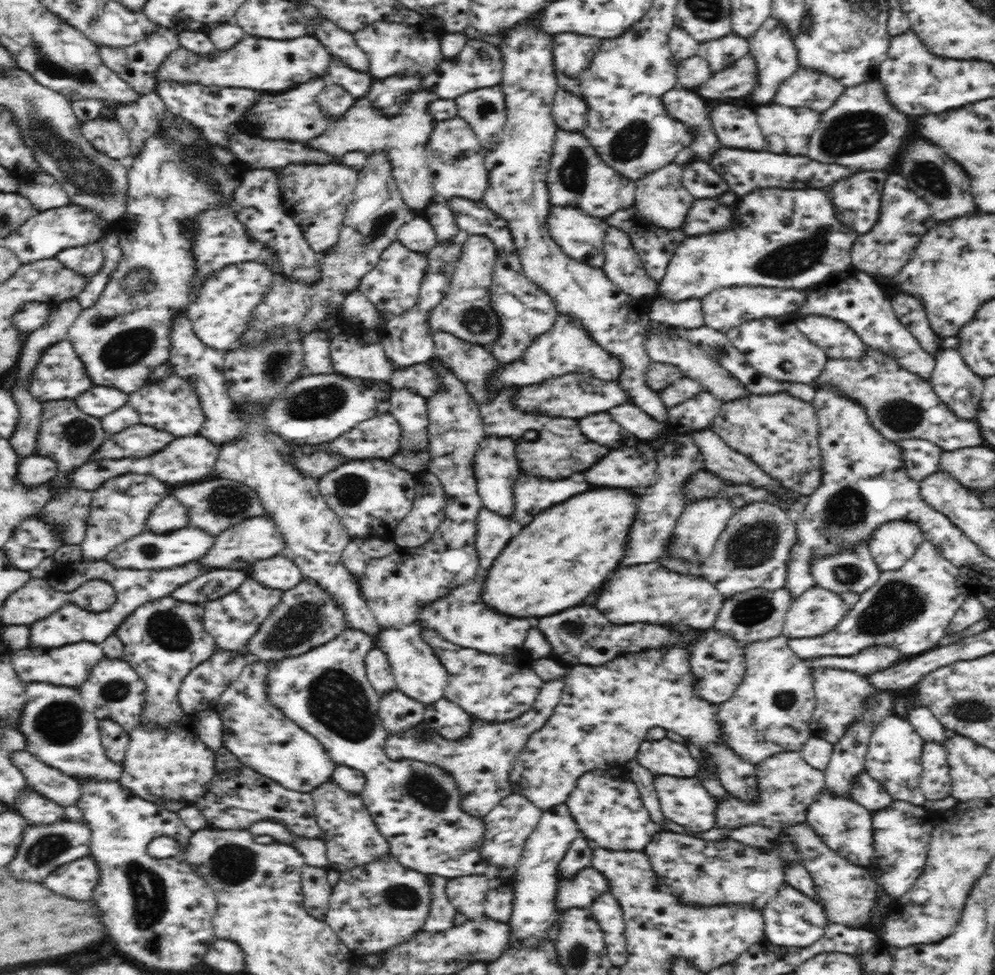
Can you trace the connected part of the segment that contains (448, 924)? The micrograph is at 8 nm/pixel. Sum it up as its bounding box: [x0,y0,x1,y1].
[422,875,457,932]

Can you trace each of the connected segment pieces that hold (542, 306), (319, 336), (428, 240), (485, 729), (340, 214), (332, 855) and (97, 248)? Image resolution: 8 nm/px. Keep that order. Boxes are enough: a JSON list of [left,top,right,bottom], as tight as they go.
[[485,254,559,363],[303,329,338,376],[397,212,438,254],[385,677,564,817],[279,163,359,254],[310,780,389,873],[57,242,104,276]]

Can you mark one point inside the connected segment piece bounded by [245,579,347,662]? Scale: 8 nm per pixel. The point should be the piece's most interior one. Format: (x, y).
(307, 616)

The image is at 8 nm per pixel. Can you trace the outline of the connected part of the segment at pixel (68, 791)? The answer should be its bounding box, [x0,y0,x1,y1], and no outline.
[10,752,81,806]

